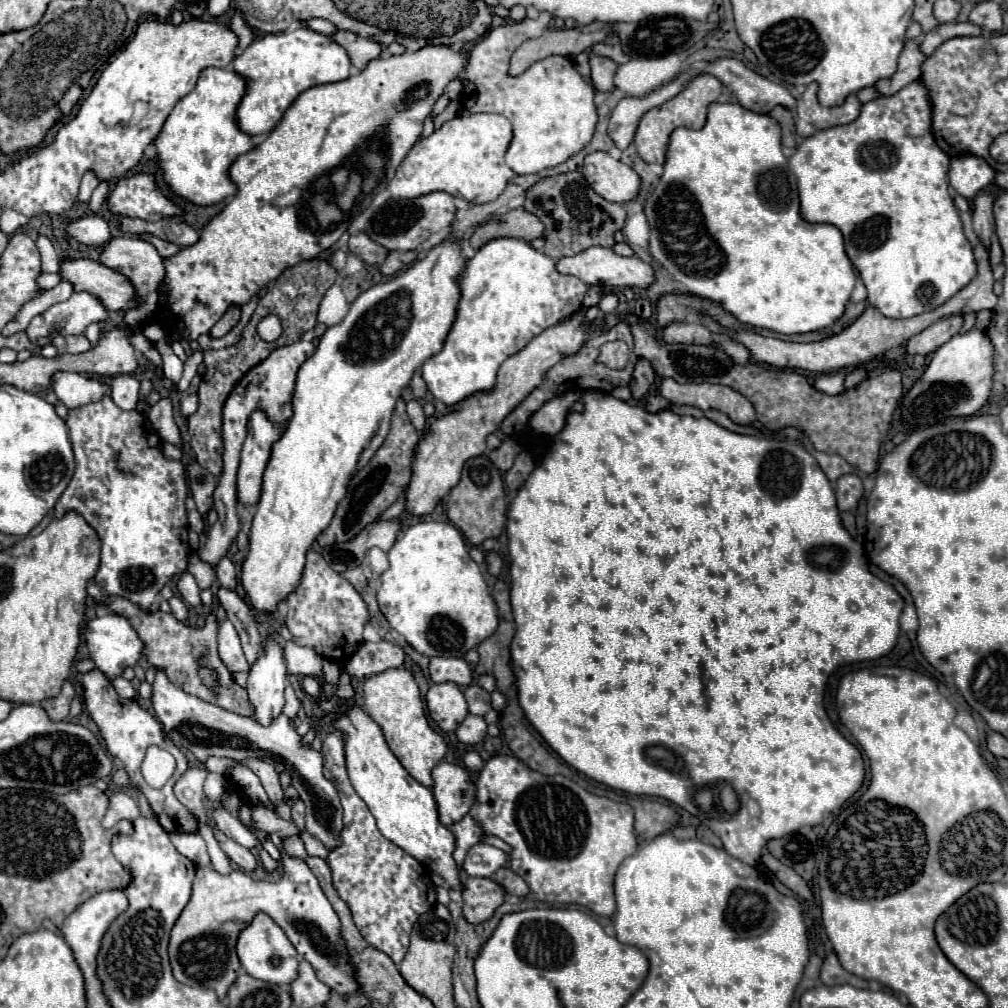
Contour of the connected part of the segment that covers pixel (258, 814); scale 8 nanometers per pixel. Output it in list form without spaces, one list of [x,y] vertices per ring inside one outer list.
[[[253,807],[251,809],[251,817],[253,817],[253,823],[257,829],[261,831],[267,831],[267,833],[273,833],[273,831],[279,831],[279,833],[289,833],[291,835],[297,835],[299,829],[295,827],[295,823],[289,823],[289,821],[283,821],[283,819],[277,819],[277,815],[267,809],[267,807]]]

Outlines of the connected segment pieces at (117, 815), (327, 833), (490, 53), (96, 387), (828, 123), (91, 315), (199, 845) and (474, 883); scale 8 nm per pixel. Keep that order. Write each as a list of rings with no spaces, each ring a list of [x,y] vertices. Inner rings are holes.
[[[117,791],[111,797],[111,805],[109,805],[109,811],[107,811],[107,815],[105,815],[103,821],[105,821],[105,827],[111,827],[111,825],[115,825],[121,819],[133,821],[137,817],[139,817],[139,807],[137,807],[135,799],[129,797],[123,791]]]
[[[157,671],[153,683],[153,713],[163,725],[165,733],[177,747],[191,751],[197,761],[205,761],[209,755],[229,757],[229,759],[259,759],[275,765],[277,773],[287,773],[291,777],[291,785],[297,789],[299,799],[307,805],[307,831],[315,835],[327,849],[339,845],[341,823],[341,803],[333,781],[323,775],[323,755],[313,747],[305,745],[301,735],[295,731],[291,719],[287,715],[279,715],[269,727],[257,725],[251,717],[239,717],[229,713],[213,703],[201,701],[177,685],[173,685],[163,671]]]
[[[541,11],[537,19],[523,19],[491,29],[467,53],[463,75],[459,75],[459,81],[463,83],[463,107],[469,113],[491,111],[501,113],[511,121],[513,141],[509,143],[505,161],[517,175],[539,173],[547,167],[565,163],[591,141],[597,127],[595,89],[577,72],[571,59],[552,55],[533,63],[523,75],[509,75],[513,51],[523,41],[543,35],[551,19],[551,13]]]
[[[55,373],[53,391],[59,401],[63,401],[69,409],[77,409],[89,405],[93,401],[101,401],[111,395],[111,383],[103,383],[97,377],[85,377],[81,373]]]
[[[811,83],[797,105],[797,133],[811,137],[821,129],[831,129],[837,125],[847,125],[859,117],[861,103],[855,95],[849,95],[843,105],[821,107],[817,101],[817,85]]]
[[[73,293],[67,301],[51,305],[43,315],[31,319],[27,337],[35,345],[49,343],[57,335],[79,335],[93,321],[105,321],[107,309],[89,293]]]
[[[169,833],[171,843],[175,849],[185,855],[189,861],[193,861],[197,867],[209,867],[211,859],[207,853],[207,845],[201,837],[201,833]]]
[[[467,877],[463,881],[463,917],[469,923],[487,921],[505,901],[505,891],[487,877]]]

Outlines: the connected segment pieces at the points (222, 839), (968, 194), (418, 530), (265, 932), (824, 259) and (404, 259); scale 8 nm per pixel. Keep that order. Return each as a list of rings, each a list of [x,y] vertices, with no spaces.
[[[211,823],[211,829],[213,829],[213,835],[215,835],[215,839],[219,841],[221,849],[225,851],[225,855],[227,855],[235,865],[243,867],[245,871],[253,871],[253,869],[255,869],[257,859],[251,855],[251,851],[249,851],[249,849],[241,847],[241,845],[239,845],[239,843],[235,843],[233,839],[229,839],[229,837],[227,837],[225,833],[221,833],[213,823]]]
[[[977,155],[953,157],[947,175],[949,185],[965,199],[973,199],[983,187],[987,187],[995,179],[995,171],[987,165],[985,159]]]
[[[421,521],[421,523],[413,525],[413,527],[409,527],[409,529],[403,533],[403,537],[401,537],[399,541],[395,541],[395,545],[391,547],[391,551],[389,551],[389,563],[391,563],[391,565],[389,565],[389,569],[381,575],[381,587],[379,587],[379,591],[377,591],[379,609],[381,609],[381,613],[385,615],[385,619],[389,621],[389,625],[391,625],[399,635],[403,635],[405,641],[407,641],[415,651],[419,651],[421,655],[425,655],[425,657],[465,657],[465,653],[467,653],[469,649],[477,647],[485,637],[489,637],[489,635],[497,629],[497,607],[495,607],[495,601],[493,601],[493,597],[489,595],[489,589],[487,589],[487,583],[485,583],[483,575],[481,575],[479,565],[469,557],[467,547],[465,547],[465,541],[463,541],[463,535],[461,535],[461,531],[459,531],[455,525],[451,525],[451,523],[437,523],[437,521]]]
[[[257,913],[257,917],[253,917],[253,921],[241,931],[241,937],[237,941],[237,957],[241,961],[241,967],[259,981],[287,985],[297,977],[297,951],[283,933],[283,929],[267,913]]]
[[[713,103],[709,105],[709,113],[707,113],[707,123],[703,129],[687,129],[687,127],[679,127],[671,133],[669,137],[669,147],[667,147],[667,157],[665,157],[665,165],[663,165],[663,175],[659,177],[657,185],[653,187],[651,195],[645,201],[645,215],[647,215],[647,223],[651,227],[651,237],[649,237],[649,251],[653,255],[653,259],[681,285],[685,285],[685,289],[701,299],[709,299],[717,305],[721,305],[727,313],[731,313],[735,319],[739,319],[741,323],[749,323],[755,327],[763,327],[769,331],[777,331],[777,333],[785,333],[785,335],[793,335],[793,333],[807,333],[807,331],[817,331],[823,327],[833,325],[833,321],[837,321],[841,317],[841,313],[845,311],[845,303],[849,301],[849,295],[855,287],[855,269],[849,261],[849,257],[845,255],[843,249],[843,235],[837,227],[833,225],[813,225],[807,223],[801,215],[799,215],[799,195],[797,195],[797,183],[795,183],[795,175],[787,165],[787,159],[781,151],[781,129],[779,123],[769,117],[769,115],[759,115],[753,113],[737,103]]]
[[[391,251],[389,257],[381,265],[381,273],[383,275],[395,275],[403,267],[413,265],[415,259],[417,259],[417,251]]]

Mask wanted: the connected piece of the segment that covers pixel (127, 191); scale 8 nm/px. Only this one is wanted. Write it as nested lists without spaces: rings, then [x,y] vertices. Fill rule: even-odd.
[[[133,175],[121,179],[111,191],[107,205],[115,215],[139,217],[145,221],[159,221],[163,217],[181,213],[181,209],[157,189],[151,175]]]

